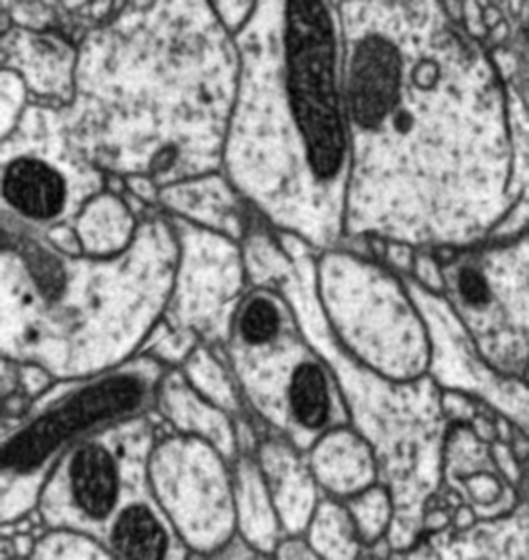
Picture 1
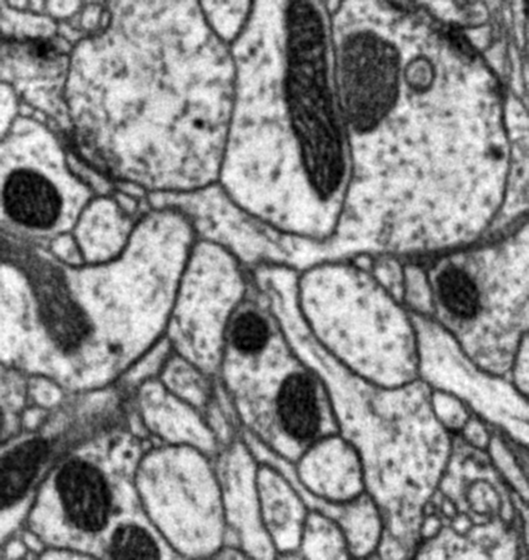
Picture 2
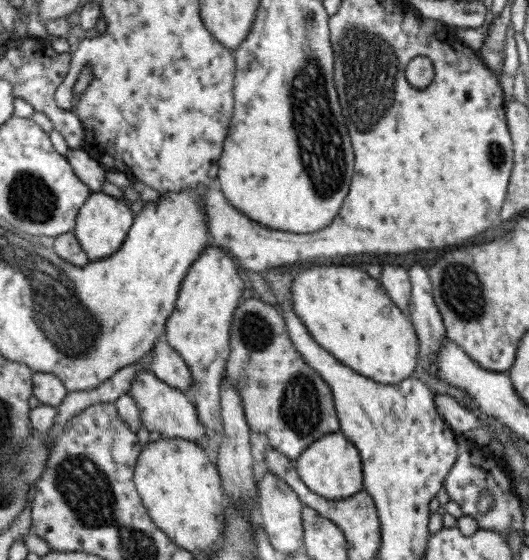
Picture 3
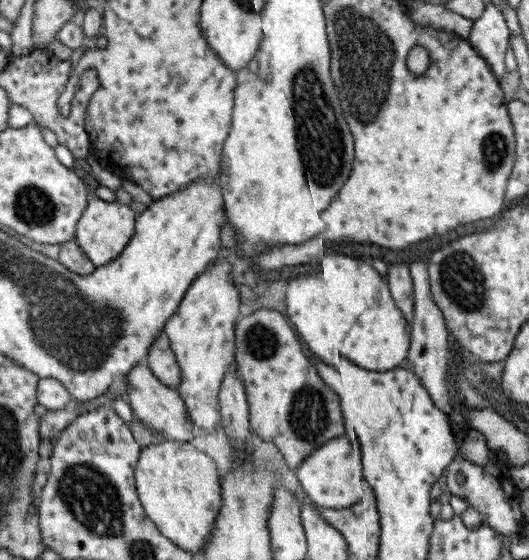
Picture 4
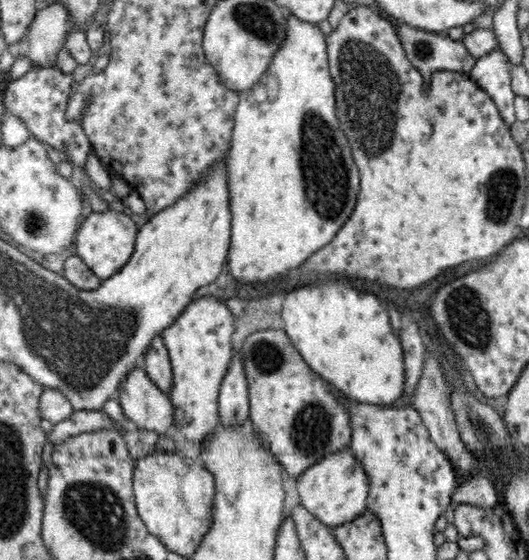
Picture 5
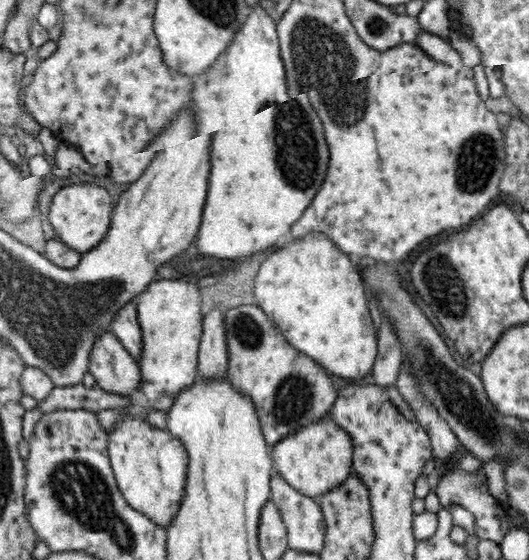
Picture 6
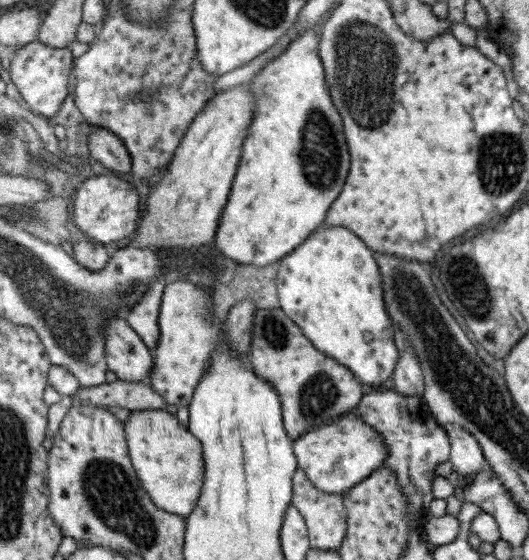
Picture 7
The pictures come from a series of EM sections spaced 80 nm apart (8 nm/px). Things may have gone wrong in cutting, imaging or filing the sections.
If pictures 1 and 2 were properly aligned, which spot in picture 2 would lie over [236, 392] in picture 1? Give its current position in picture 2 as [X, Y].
[223, 407]

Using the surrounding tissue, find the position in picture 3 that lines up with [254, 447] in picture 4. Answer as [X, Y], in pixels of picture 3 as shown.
[252, 438]

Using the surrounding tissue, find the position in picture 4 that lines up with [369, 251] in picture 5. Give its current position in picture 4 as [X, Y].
[364, 215]

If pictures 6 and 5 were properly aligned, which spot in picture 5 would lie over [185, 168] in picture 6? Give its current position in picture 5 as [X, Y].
[213, 193]

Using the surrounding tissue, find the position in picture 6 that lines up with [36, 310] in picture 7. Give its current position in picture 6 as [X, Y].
[14, 312]

